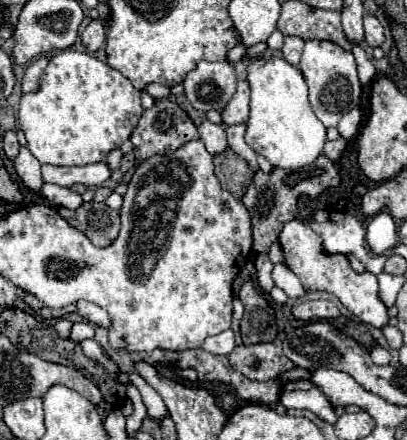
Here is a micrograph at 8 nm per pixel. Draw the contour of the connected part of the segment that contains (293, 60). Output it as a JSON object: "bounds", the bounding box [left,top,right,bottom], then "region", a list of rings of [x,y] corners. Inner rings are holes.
{"bounds":[283,35,305,65],"region":[[[291,35],[291,37],[285,37],[285,45],[283,45],[283,57],[291,63],[291,65],[299,65],[299,59],[301,59],[301,53],[303,53],[303,45],[305,41],[297,35]]]}

